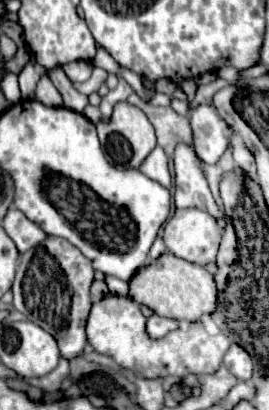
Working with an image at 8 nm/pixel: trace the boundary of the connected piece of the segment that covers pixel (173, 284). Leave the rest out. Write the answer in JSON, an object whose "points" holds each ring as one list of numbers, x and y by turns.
{"points":[[164,252,160,258,152,260,148,266,142,266,140,270,136,270,136,274,128,282,128,286,130,286,128,296,136,304,144,304,150,310,154,310,158,316,196,322,196,320,200,320,202,314,214,312,216,286,214,286,212,278,214,276,208,270,204,270,202,266]]}

